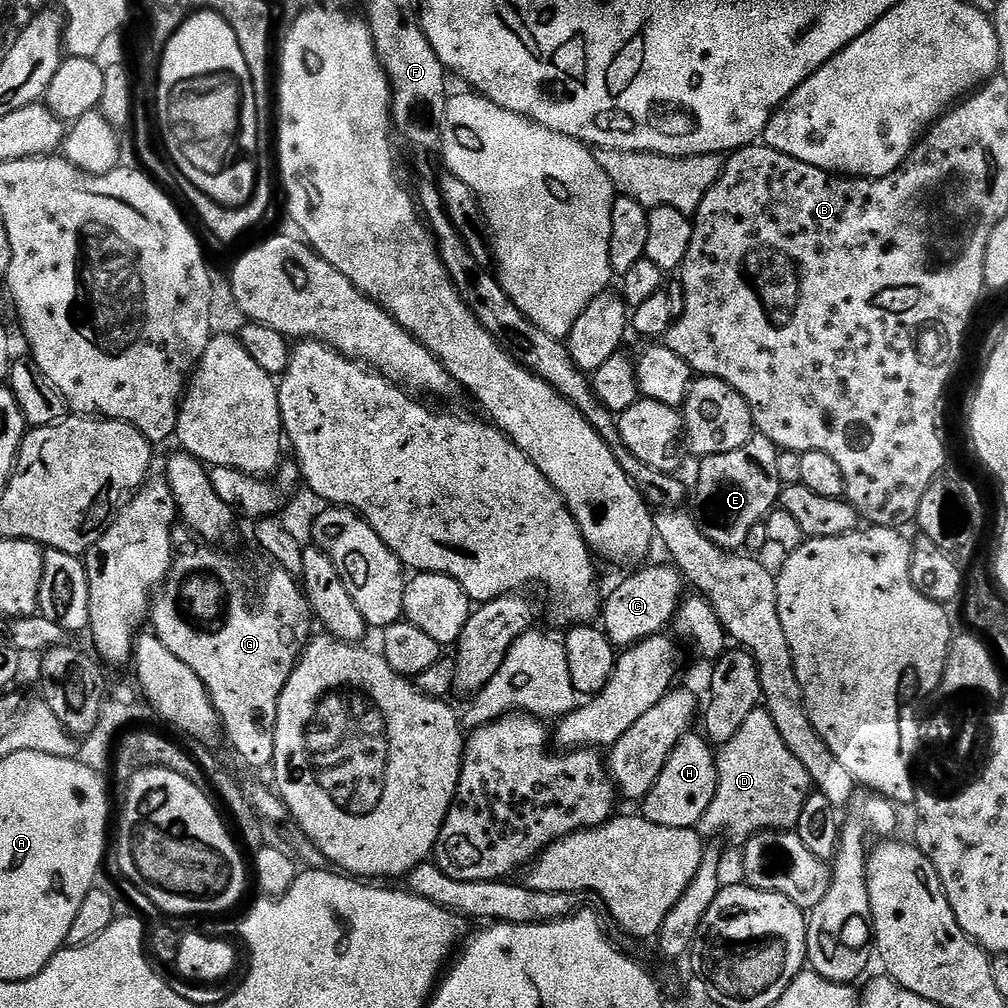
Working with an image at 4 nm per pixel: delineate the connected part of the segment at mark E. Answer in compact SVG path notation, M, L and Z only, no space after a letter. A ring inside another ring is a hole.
M756 434L746 446L738 446L738 450L706 456L699 461L696 485L690 488L690 515L710 542L727 550L743 549L740 547L747 542L752 527L777 507L782 491L776 478L777 451L770 438Z

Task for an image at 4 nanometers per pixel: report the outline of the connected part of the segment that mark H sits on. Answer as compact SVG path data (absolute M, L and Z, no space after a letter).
M689 734L681 738L675 750L666 758L652 789L642 801L642 815L658 826L696 828L715 793L716 756L713 749L703 735Z

